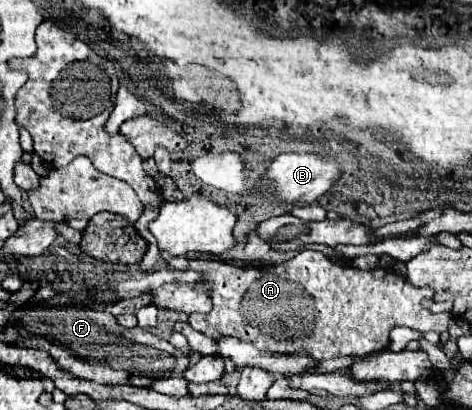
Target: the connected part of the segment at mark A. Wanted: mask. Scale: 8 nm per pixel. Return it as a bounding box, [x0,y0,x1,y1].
[189,250,451,360]

